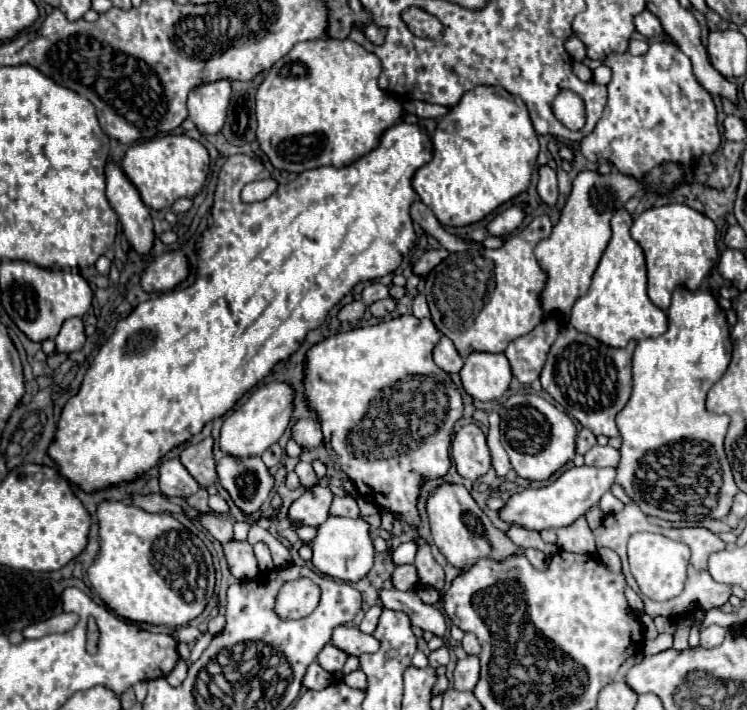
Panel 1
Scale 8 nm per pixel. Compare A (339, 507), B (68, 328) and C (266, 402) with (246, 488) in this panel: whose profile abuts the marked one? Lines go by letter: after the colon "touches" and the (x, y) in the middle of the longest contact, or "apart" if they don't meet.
A: apart
B: apart
C: touches (242, 457)

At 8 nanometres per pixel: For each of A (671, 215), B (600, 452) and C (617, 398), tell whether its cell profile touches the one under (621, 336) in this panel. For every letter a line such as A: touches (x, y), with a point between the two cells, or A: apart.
A: touches (646, 268)
B: apart
C: touches (599, 339)

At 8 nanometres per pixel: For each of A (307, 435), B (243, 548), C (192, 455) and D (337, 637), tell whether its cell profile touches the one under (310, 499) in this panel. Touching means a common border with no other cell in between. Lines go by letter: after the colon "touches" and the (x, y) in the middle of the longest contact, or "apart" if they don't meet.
A: apart
B: apart
C: apart
D: apart

